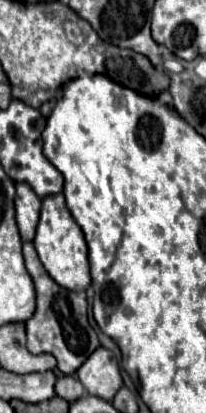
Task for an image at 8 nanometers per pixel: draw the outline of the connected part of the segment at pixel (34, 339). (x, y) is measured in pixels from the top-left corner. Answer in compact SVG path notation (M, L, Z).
M24 243L24 261L36 287L36 311L26 321L28 351L34 355L52 353L58 359L58 369L64 375L72 375L88 359L88 355L92 355L92 351L98 347L98 337L88 323L86 293L62 289L60 285L56 285L56 281L44 271L32 243Z

